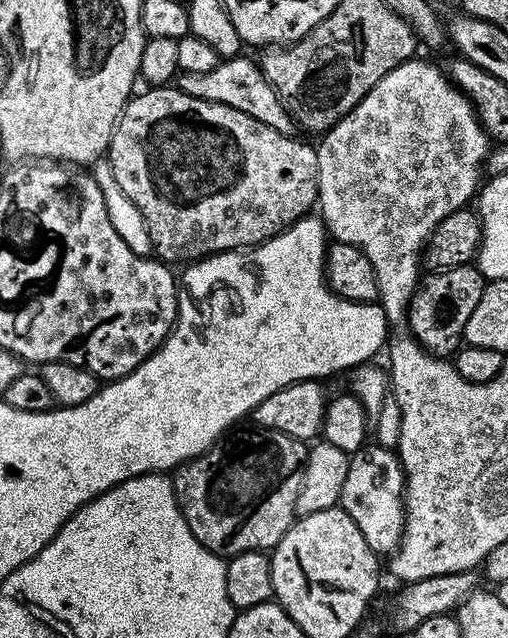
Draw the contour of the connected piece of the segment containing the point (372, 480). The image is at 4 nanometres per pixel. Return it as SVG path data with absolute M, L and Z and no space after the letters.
M377 443L363 444L350 457L348 475L344 478L340 508L360 527L364 543L379 555L393 554L400 542L406 522L406 477L395 450Z

